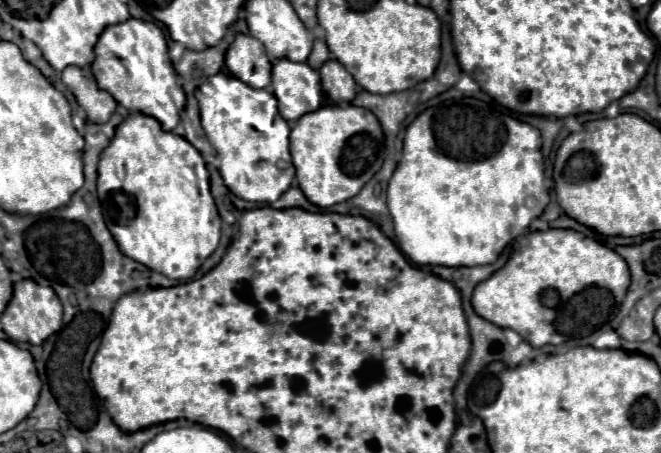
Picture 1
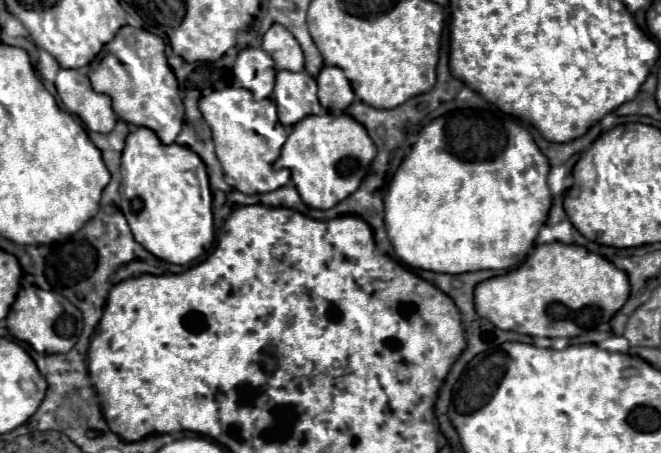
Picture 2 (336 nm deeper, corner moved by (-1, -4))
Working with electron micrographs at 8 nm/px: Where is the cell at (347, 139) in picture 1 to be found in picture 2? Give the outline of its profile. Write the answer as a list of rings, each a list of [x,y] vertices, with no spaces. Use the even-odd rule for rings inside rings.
[[[309,115],[299,121],[287,137],[279,167],[291,171],[291,179],[301,199],[315,209],[331,209],[345,197],[349,197],[361,185],[377,155],[377,147],[371,141],[367,129],[349,115]]]

